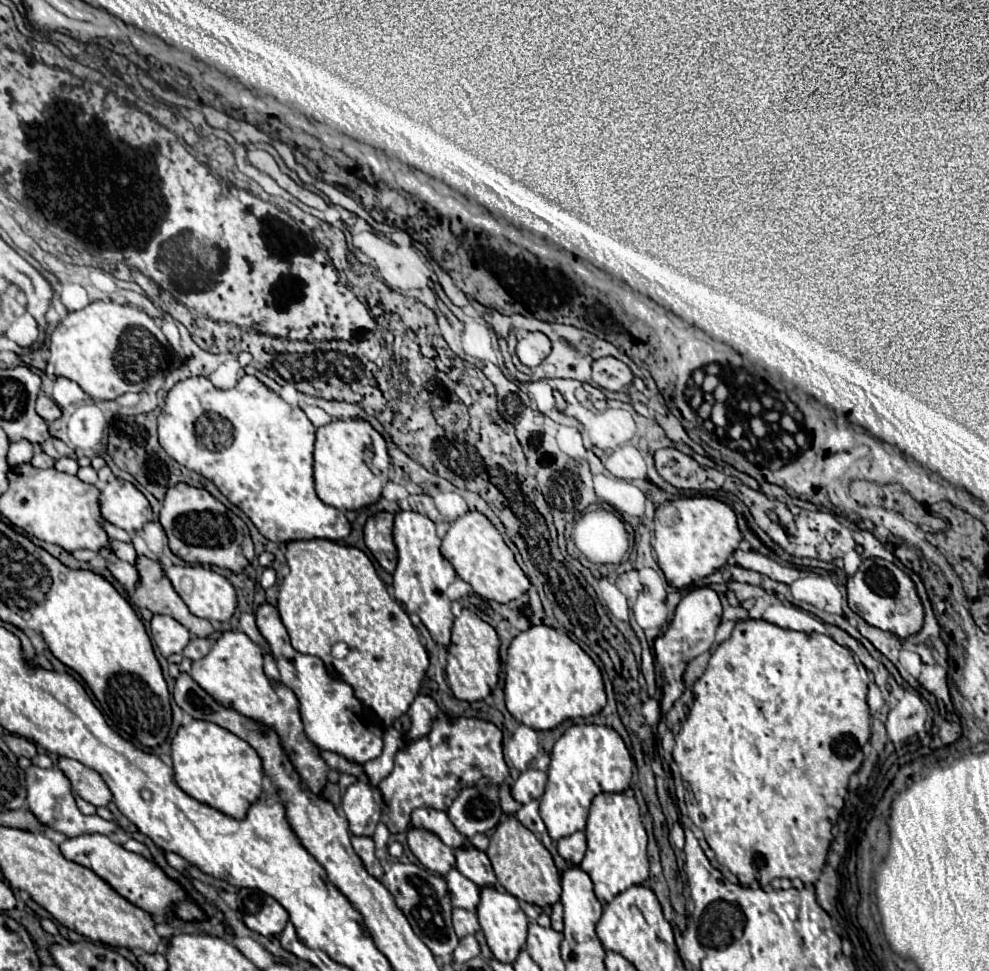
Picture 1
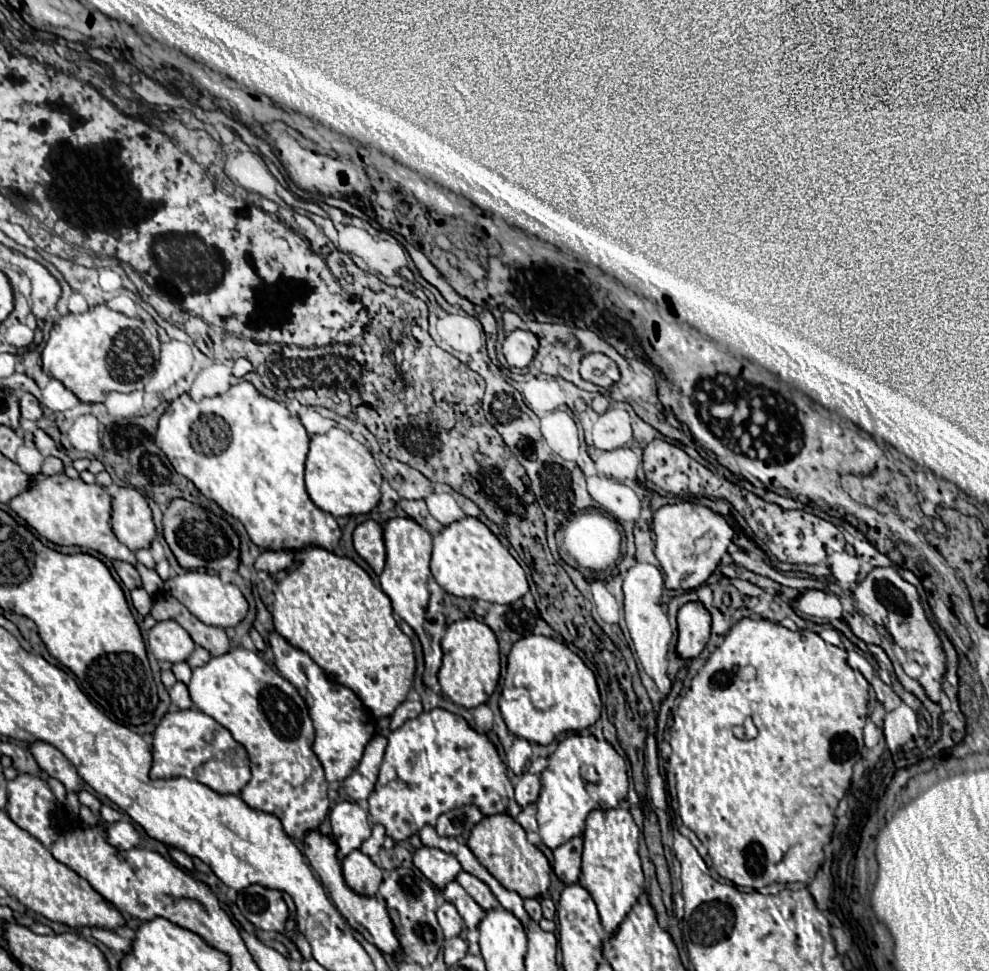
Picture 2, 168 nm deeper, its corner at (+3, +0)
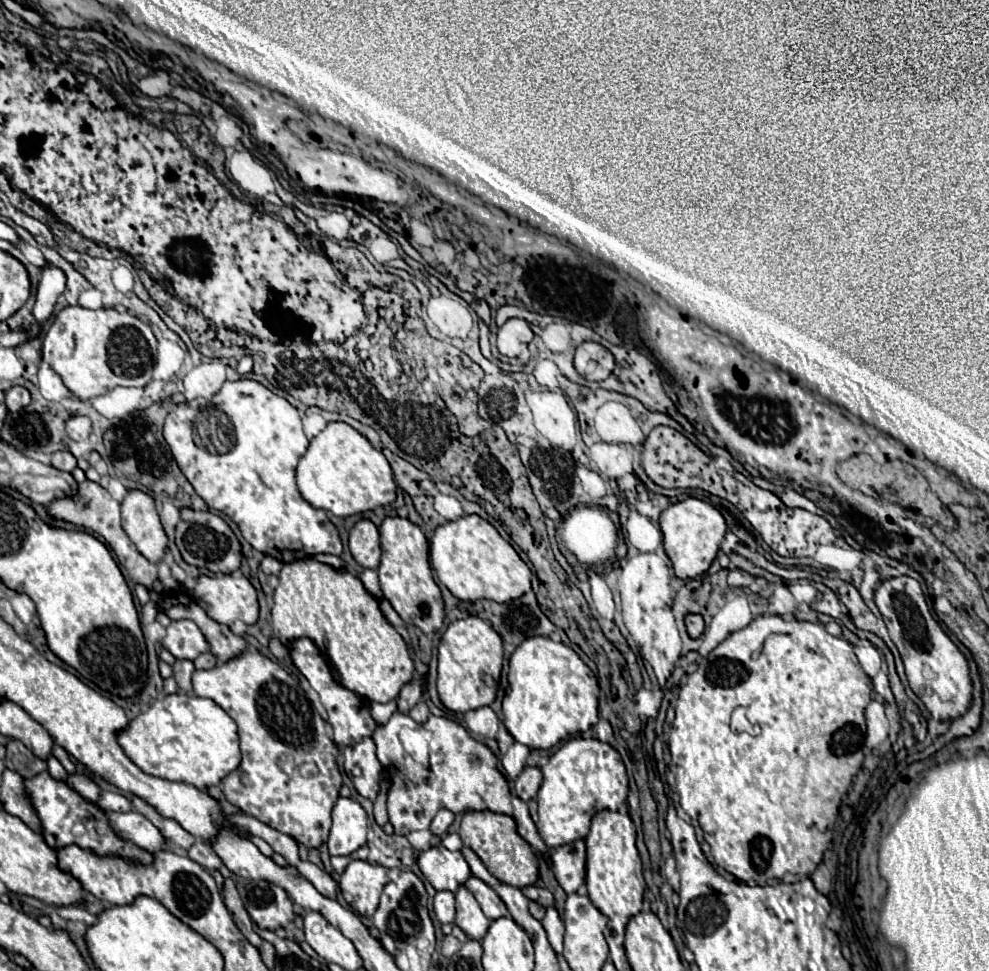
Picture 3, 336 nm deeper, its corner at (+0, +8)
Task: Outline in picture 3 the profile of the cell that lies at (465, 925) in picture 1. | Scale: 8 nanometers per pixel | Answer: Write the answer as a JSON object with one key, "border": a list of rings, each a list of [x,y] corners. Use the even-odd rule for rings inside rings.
{"border":[[[437,892],[433,898],[433,910],[441,924],[453,924],[455,922],[455,896],[453,892]]]}

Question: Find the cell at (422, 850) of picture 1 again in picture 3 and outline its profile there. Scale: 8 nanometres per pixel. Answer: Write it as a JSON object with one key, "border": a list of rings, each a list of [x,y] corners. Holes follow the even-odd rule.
{"border":[[[433,846],[421,852],[417,864],[435,890],[455,892],[457,886],[465,884],[465,880],[471,876],[469,864],[465,862],[463,854],[451,852],[445,846]]]}

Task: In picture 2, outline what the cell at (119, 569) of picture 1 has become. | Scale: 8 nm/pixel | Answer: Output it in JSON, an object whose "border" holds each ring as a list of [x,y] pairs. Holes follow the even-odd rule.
{"border":[[[142,588],[132,590],[130,596],[132,596],[132,604],[138,610],[138,614],[140,616],[148,616],[150,614],[150,606],[152,606],[152,598],[146,594],[146,590],[142,590]]]}

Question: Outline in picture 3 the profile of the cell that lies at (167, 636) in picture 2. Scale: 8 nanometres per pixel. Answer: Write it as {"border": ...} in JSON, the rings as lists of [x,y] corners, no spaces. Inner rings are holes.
{"border":[[[177,620],[167,626],[167,634],[161,640],[161,646],[169,650],[175,658],[195,660],[199,654],[209,650],[207,640],[201,630],[191,620]]]}

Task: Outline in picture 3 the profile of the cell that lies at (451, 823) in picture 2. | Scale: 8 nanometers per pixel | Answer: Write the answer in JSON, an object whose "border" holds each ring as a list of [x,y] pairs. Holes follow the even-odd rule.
{"border":[[[439,810],[439,814],[433,818],[431,822],[431,832],[437,834],[437,836],[443,836],[447,832],[447,828],[453,824],[453,818],[455,814],[449,812],[449,810]]]}

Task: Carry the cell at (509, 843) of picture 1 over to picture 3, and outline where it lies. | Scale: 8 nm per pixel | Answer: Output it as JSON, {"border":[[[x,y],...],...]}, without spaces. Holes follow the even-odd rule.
{"border":[[[491,810],[485,812],[465,812],[459,836],[465,846],[469,846],[489,868],[493,876],[503,880],[505,884],[525,888],[537,882],[539,878],[539,858],[525,838],[519,836],[515,820],[505,814],[495,814]]]}

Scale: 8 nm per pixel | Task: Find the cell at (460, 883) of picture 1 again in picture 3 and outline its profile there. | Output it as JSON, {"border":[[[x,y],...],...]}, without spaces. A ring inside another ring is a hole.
{"border":[[[459,886],[459,890],[455,892],[455,900],[457,900],[455,924],[459,928],[463,928],[469,938],[481,940],[485,936],[491,920],[483,914],[479,902],[475,900],[475,896],[465,886]]]}

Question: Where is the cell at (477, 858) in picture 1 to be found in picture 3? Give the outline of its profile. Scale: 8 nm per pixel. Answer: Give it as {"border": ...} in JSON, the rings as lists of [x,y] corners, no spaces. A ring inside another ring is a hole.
{"border":[[[471,876],[471,878],[465,882],[465,886],[473,892],[473,896],[477,898],[477,902],[479,902],[479,906],[483,908],[483,912],[485,912],[487,918],[495,920],[495,918],[501,918],[501,916],[509,916],[509,912],[507,912],[505,904],[501,902],[501,898],[497,898],[495,890],[489,888],[485,882],[481,882],[479,878],[473,878],[473,876]]]}

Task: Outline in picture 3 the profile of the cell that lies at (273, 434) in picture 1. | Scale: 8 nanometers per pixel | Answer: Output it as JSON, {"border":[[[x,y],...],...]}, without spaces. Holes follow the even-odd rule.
{"border":[[[255,380],[225,382],[221,392],[217,392],[211,400],[201,400],[201,404],[189,404],[179,404],[173,412],[167,414],[163,436],[169,444],[177,466],[193,484],[195,492],[211,508],[227,514],[241,528],[245,540],[263,554],[275,556],[281,562],[309,558],[317,552],[339,556],[343,546],[335,524],[327,518],[325,510],[313,508],[297,490],[297,462],[309,446],[299,410]]]}

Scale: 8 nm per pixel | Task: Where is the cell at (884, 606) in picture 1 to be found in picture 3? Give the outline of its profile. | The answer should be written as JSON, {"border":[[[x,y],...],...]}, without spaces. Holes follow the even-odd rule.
{"border":[[[911,576],[887,578],[875,588],[875,604],[901,654],[911,690],[925,702],[933,718],[949,720],[961,716],[971,704],[969,666],[959,648],[933,620],[919,582]]]}

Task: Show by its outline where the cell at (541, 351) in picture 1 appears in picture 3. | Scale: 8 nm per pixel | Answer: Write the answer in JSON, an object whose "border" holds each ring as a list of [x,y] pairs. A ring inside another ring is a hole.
{"border":[[[511,318],[499,328],[497,334],[497,348],[507,358],[517,358],[523,350],[527,350],[527,344],[533,340],[533,330],[525,320]]]}

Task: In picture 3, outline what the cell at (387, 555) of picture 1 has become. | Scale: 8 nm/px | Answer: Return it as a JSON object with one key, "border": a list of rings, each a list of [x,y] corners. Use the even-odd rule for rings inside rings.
{"border":[[[363,518],[351,528],[349,550],[363,568],[373,568],[373,570],[379,568],[381,542],[379,542],[379,530],[371,520]]]}

